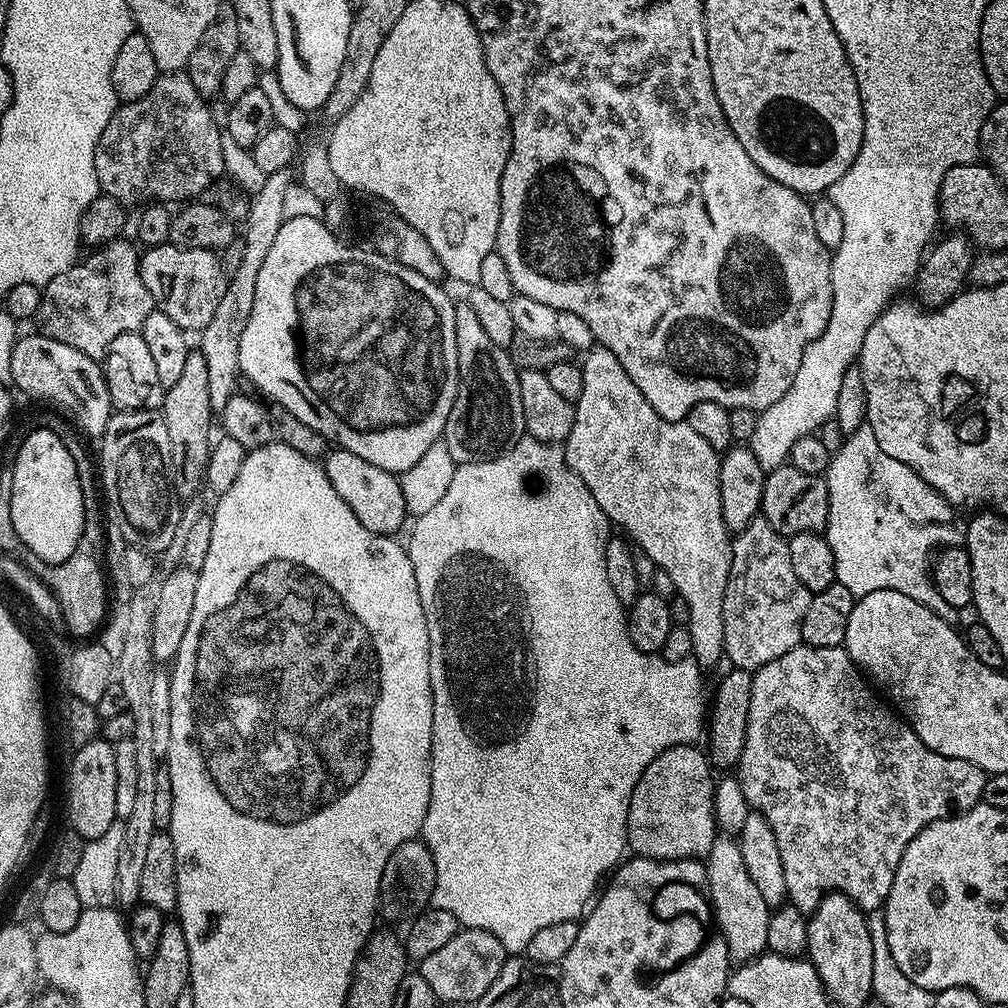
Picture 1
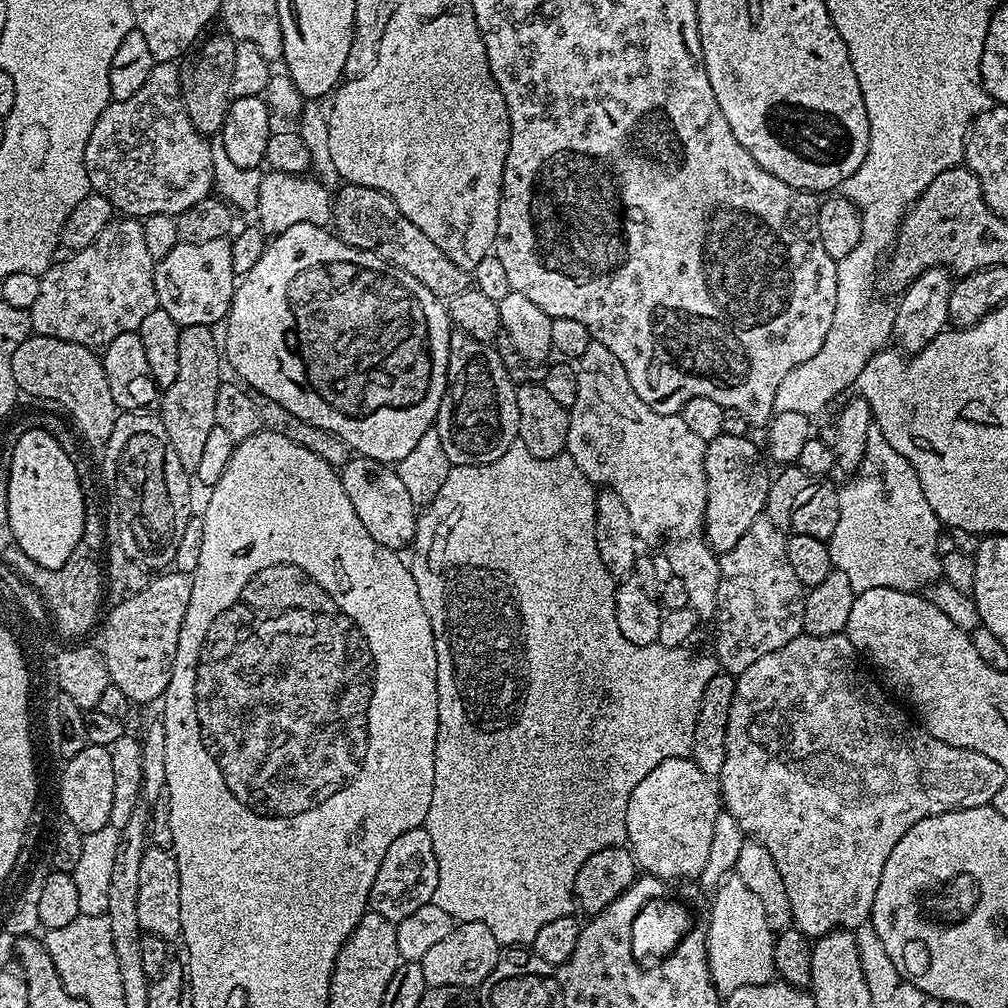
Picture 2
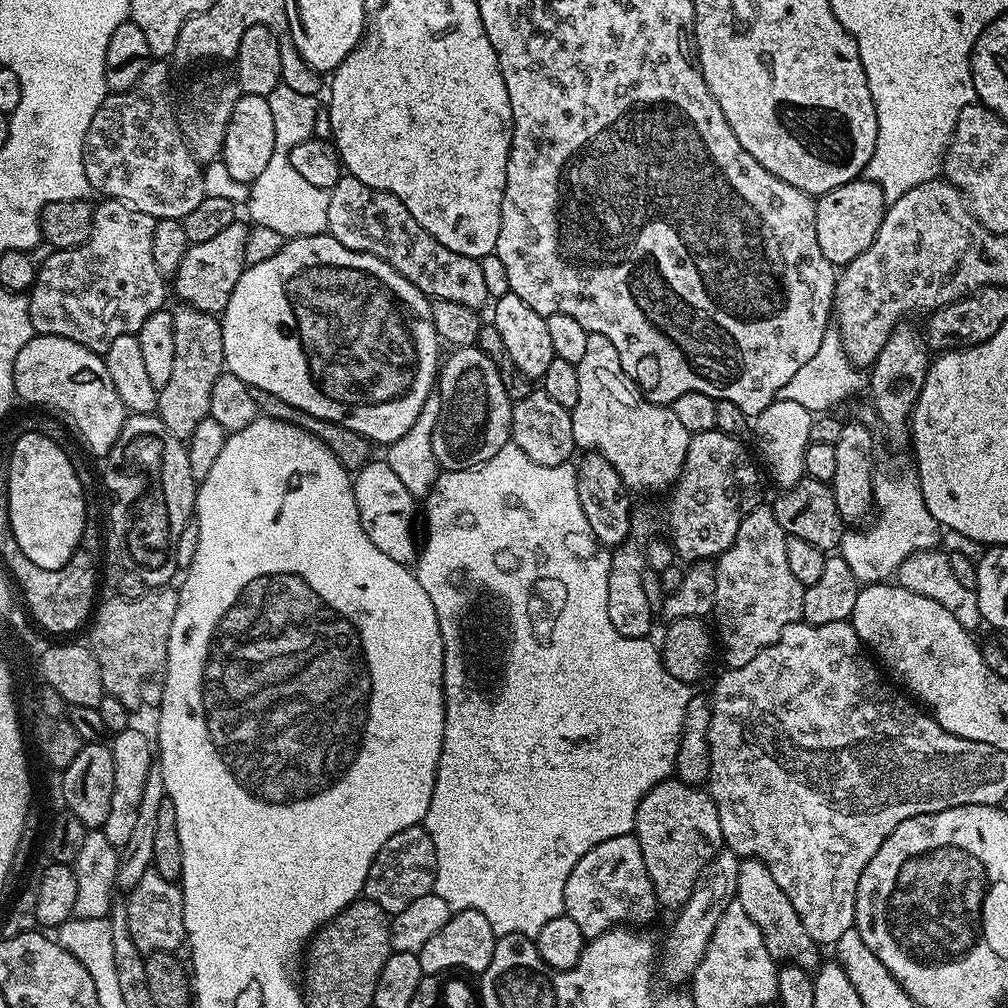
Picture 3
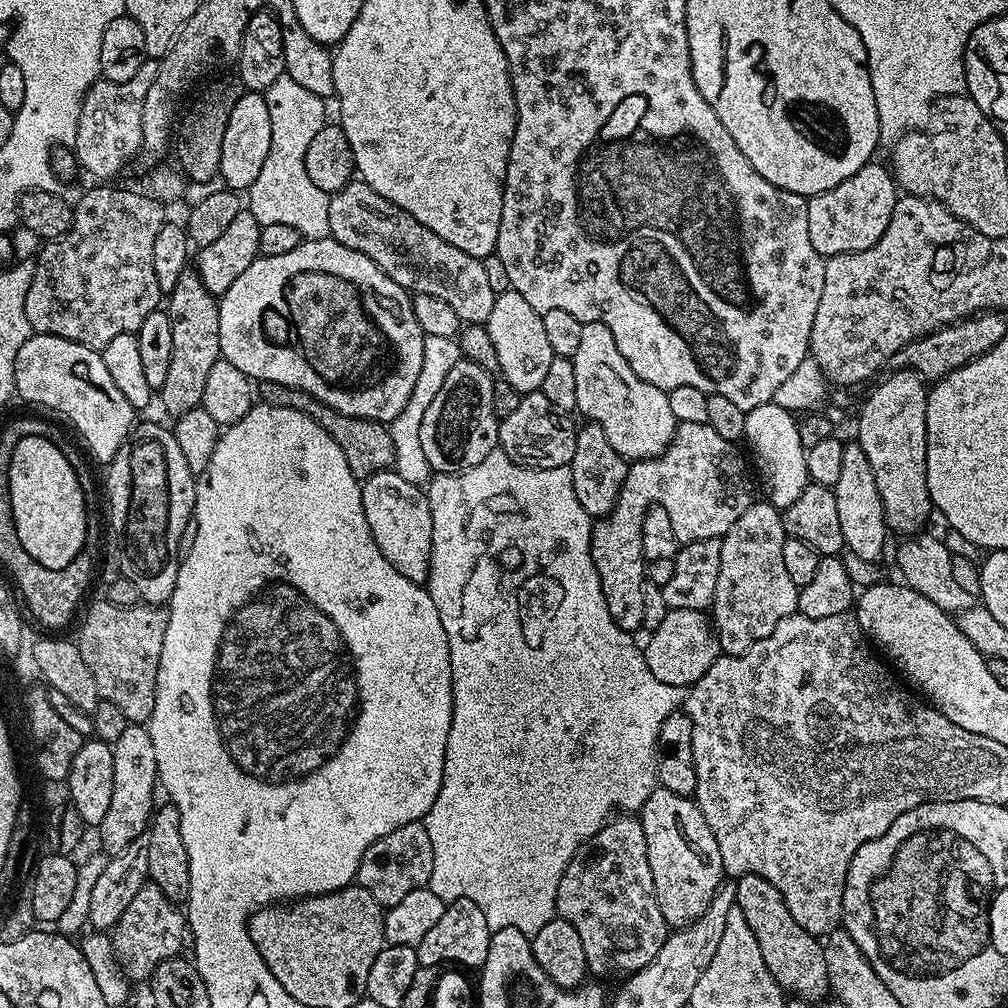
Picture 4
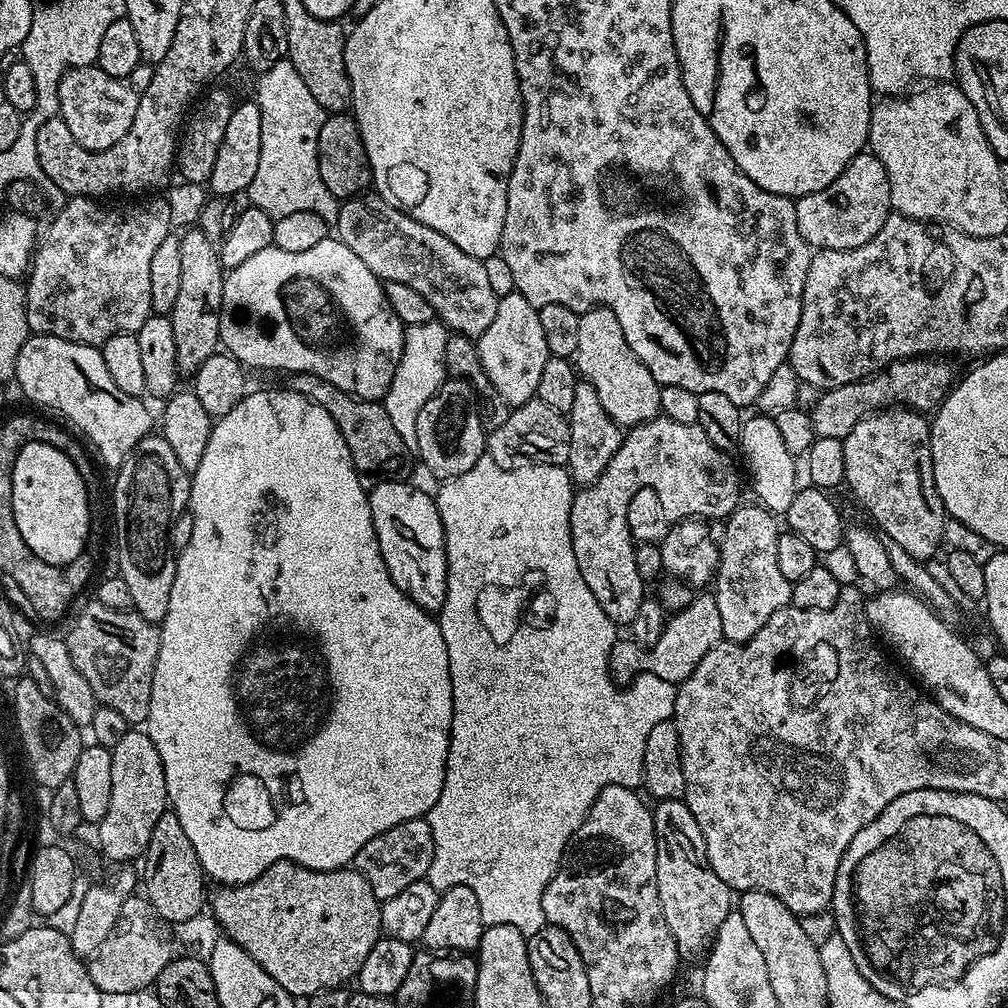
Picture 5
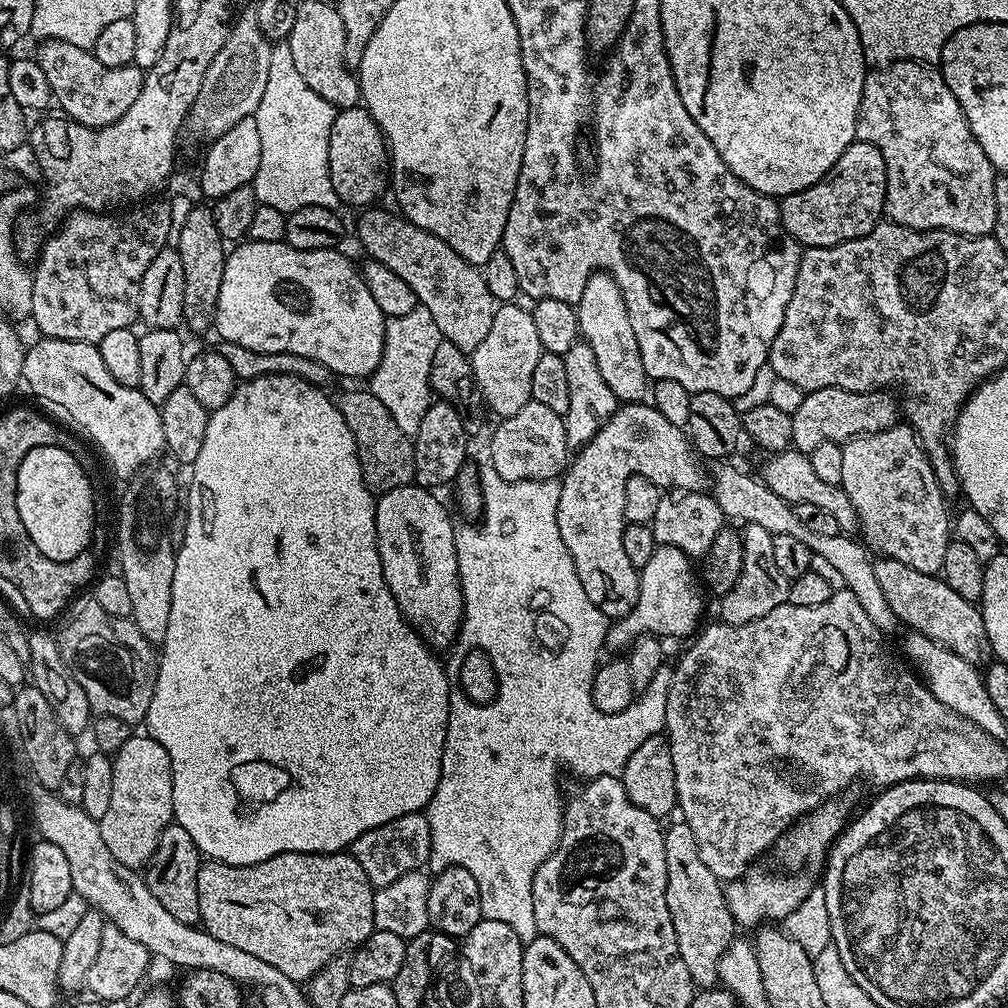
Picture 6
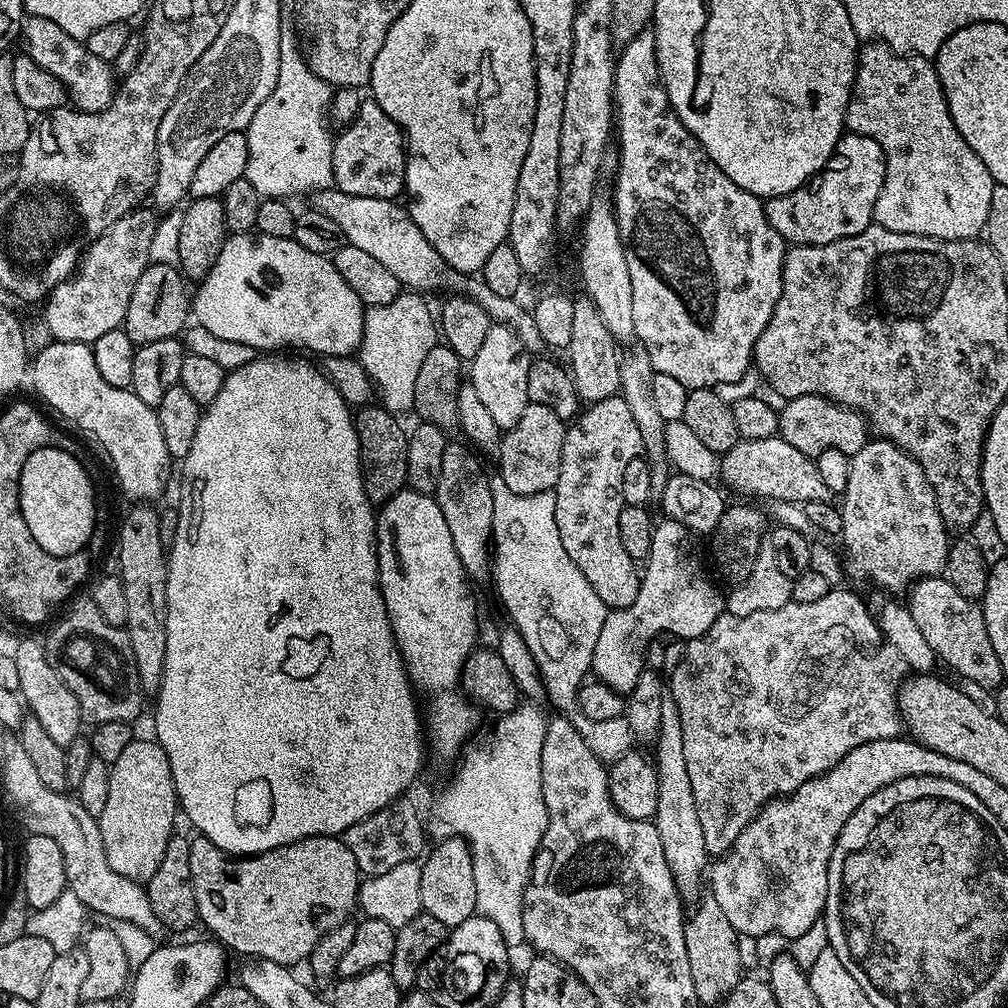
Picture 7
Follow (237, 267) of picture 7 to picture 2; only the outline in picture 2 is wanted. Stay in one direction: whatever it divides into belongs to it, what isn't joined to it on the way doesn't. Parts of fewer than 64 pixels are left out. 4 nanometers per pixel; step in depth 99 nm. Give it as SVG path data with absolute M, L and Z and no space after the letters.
M299 224L290 226L290 230L285 232L275 233L269 239L262 258L258 258L254 265L254 270L250 270L250 274L243 276L237 283L236 292L232 295L232 309L226 317L227 324L224 336L222 332L222 352L227 363L229 360L233 370L241 376L239 379L248 388L258 390L266 394L266 398L274 398L274 402L286 406L286 410L302 418L302 422L310 422L310 426L322 426L322 430L338 434L338 438L342 438L342 442L346 442L353 453L374 458L386 466L395 465L396 461L406 458L406 454L418 446L418 438L422 438L422 434L435 425L448 385L450 338L454 331L445 301L426 290L426 286L422 286L418 278L406 274L406 270L398 270L398 266L342 242L328 228Z

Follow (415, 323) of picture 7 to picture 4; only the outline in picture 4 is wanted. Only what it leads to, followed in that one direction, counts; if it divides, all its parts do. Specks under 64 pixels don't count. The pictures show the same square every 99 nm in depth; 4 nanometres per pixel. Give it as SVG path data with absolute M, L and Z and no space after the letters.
M425 336L424 349L422 350L422 374L418 374L418 382L414 382L414 394L410 394L410 402L406 402L406 410L398 414L390 422L390 431L394 438L394 450L396 451L396 462L394 471L406 482L411 484L427 485L433 475L430 462L426 462L426 454L422 450L422 418L434 402L438 390L442 390L442 382L446 382L446 374L454 370L456 363L461 360L460 342L456 338L438 338L437 336Z

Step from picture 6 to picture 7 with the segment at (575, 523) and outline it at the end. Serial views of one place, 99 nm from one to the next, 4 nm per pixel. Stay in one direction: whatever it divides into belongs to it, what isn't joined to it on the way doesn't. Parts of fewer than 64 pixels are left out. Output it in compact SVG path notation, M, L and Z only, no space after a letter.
M620 394L589 403L564 430L562 462L554 489L558 538L562 538L566 554L570 554L570 562L574 562L578 570L582 570L582 578L586 578L586 582L594 586L594 594L602 598L609 610L630 606L630 602L638 598L640 589L641 573L638 571L637 561L632 560L630 554L626 554L622 538L618 538L618 514L625 505L622 496L623 471L628 463L641 455L642 446L638 425Z

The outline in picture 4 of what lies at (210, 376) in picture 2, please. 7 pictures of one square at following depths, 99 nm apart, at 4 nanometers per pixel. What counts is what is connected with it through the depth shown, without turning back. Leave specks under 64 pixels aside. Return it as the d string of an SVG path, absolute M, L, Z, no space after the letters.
M186 270L182 278L178 278L178 286L167 293L166 311L170 318L170 331L174 333L174 350L170 350L170 366L166 373L166 382L162 382L158 390L158 400L164 403L169 417L175 418L186 414L186 410L200 407L206 378L214 362L221 359L218 330L220 306L217 297L206 290L200 275L194 270Z

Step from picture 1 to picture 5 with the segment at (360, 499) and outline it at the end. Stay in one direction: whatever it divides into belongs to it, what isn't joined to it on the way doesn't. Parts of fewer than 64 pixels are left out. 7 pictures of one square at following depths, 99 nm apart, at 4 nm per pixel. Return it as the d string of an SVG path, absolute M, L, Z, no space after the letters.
M382 480L373 483L368 492L372 525L378 538L378 546L382 558L386 562L386 570L390 570L390 578L402 594L406 594L419 608L433 614L439 613L446 602L446 586L448 585L448 555L444 545L444 527L438 514L433 493L423 492L420 488L408 484L404 480Z

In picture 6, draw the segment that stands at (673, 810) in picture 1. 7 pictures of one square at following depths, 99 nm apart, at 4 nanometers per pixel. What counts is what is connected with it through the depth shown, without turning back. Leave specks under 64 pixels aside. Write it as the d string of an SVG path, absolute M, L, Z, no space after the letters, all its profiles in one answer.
M677 822L669 828L667 825L664 841L666 842L666 906L670 906L670 922L674 922L674 934L678 938L678 954L682 962L686 962L686 970L690 970L690 978L697 989L717 987L722 954L726 954L726 946L738 932L736 919L730 914L730 908L724 897L724 884L717 876L710 874L706 862L702 862L698 842L694 842L694 834L688 824Z

